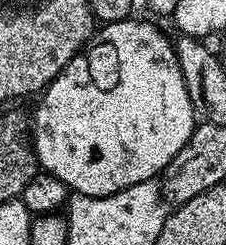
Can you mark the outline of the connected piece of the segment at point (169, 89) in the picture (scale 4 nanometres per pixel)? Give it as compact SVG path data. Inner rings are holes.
M130 17L116 23L102 24L91 37L91 42L80 51L65 69L38 96L39 104L35 107L35 128L29 131L36 153L36 161L46 174L57 177L68 189L77 194L87 194L89 197L103 198L117 193L119 190L129 189L139 182L149 182L162 176L167 167L185 149L189 137L195 132L197 116L193 109L193 101L189 101L189 89L185 89L185 77L181 75L181 65L177 61L174 42L163 31L158 31L151 23L142 23L138 17Z

